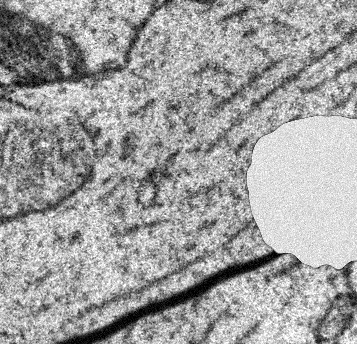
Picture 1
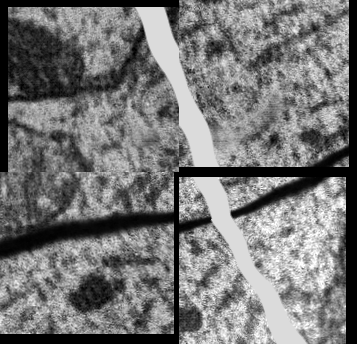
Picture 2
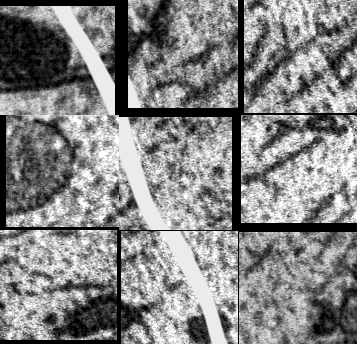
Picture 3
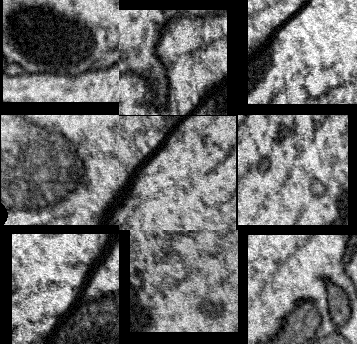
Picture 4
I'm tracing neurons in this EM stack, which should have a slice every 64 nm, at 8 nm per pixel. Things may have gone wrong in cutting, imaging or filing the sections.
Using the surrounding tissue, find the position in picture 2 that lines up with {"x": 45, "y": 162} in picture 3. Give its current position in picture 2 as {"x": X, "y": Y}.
{"x": 46, "y": 172}

